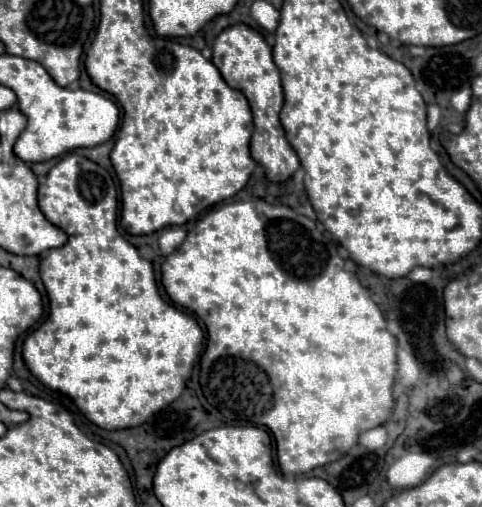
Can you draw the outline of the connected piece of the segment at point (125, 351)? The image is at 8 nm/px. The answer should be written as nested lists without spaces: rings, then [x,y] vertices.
[[[70,153],[66,155],[62,161],[58,161],[58,165],[48,173],[48,181],[40,187],[38,191],[38,207],[40,211],[44,213],[44,217],[56,225],[58,229],[62,229],[66,235],[68,235],[68,243],[58,247],[58,249],[50,249],[46,253],[46,257],[42,259],[40,263],[40,279],[46,287],[46,293],[48,293],[48,299],[50,299],[50,313],[46,317],[46,321],[34,329],[26,339],[24,339],[24,345],[22,345],[22,359],[26,363],[26,367],[30,369],[30,373],[40,381],[44,383],[46,387],[54,389],[54,391],[62,391],[66,395],[70,395],[74,399],[74,403],[78,405],[78,409],[98,427],[102,429],[128,429],[128,427],[138,427],[142,423],[146,423],[154,413],[158,413],[160,409],[164,409],[166,405],[170,405],[172,401],[176,401],[186,385],[186,379],[190,377],[192,373],[192,367],[194,367],[194,361],[196,357],[200,355],[204,345],[204,332],[202,327],[198,325],[198,321],[176,309],[174,305],[166,303],[162,299],[162,295],[158,293],[158,287],[156,287],[156,279],[154,279],[154,271],[152,271],[152,263],[142,259],[136,251],[136,247],[132,247],[130,243],[126,243],[118,229],[116,229],[116,209],[118,209],[118,199],[116,199],[116,185],[112,181],[112,177],[108,175],[108,171],[104,171],[100,165],[92,163],[90,159],[82,157],[82,155],[76,155],[76,153]]]

